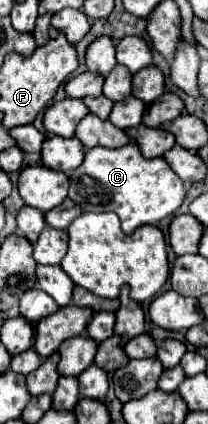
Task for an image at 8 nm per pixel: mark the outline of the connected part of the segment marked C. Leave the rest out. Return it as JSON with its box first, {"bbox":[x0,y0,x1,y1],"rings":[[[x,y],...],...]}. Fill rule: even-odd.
{"bbox":[69,142,185,234],"rings":[[[133,142],[115,150],[107,150],[107,148],[87,150],[83,164],[71,172],[69,182],[71,182],[69,198],[75,204],[79,204],[83,212],[115,212],[121,220],[121,228],[125,234],[131,234],[135,228],[143,224],[157,224],[165,216],[173,214],[185,198],[185,184],[167,166],[165,158],[143,158]]]}

